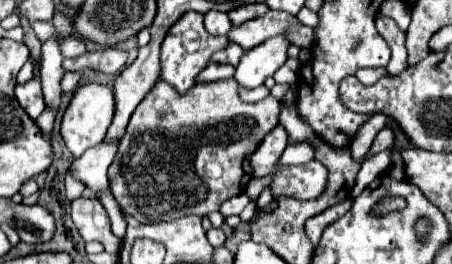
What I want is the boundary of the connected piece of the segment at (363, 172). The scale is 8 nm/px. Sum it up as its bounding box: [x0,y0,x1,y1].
[351,150,390,197]

